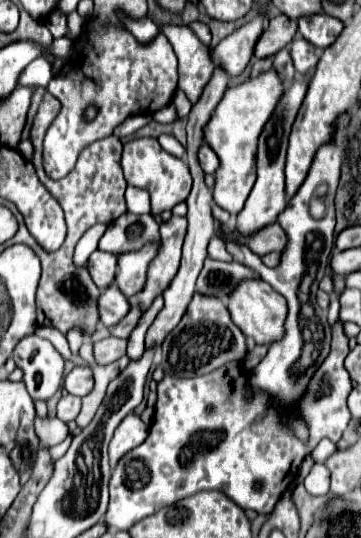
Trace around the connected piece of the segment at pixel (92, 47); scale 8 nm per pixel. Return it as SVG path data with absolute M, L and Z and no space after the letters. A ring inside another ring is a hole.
M87 28L77 44L79 56L71 60L73 72L65 78L53 78L47 86L49 94L63 104L43 142L43 167L51 178L63 178L73 170L81 150L113 134L115 126L127 116L137 116L141 112L153 114L167 106L177 88L177 56L163 34L159 34L153 44L141 48L141 44L133 40L133 34L121 28ZM89 106L97 108L91 120L85 116Z

